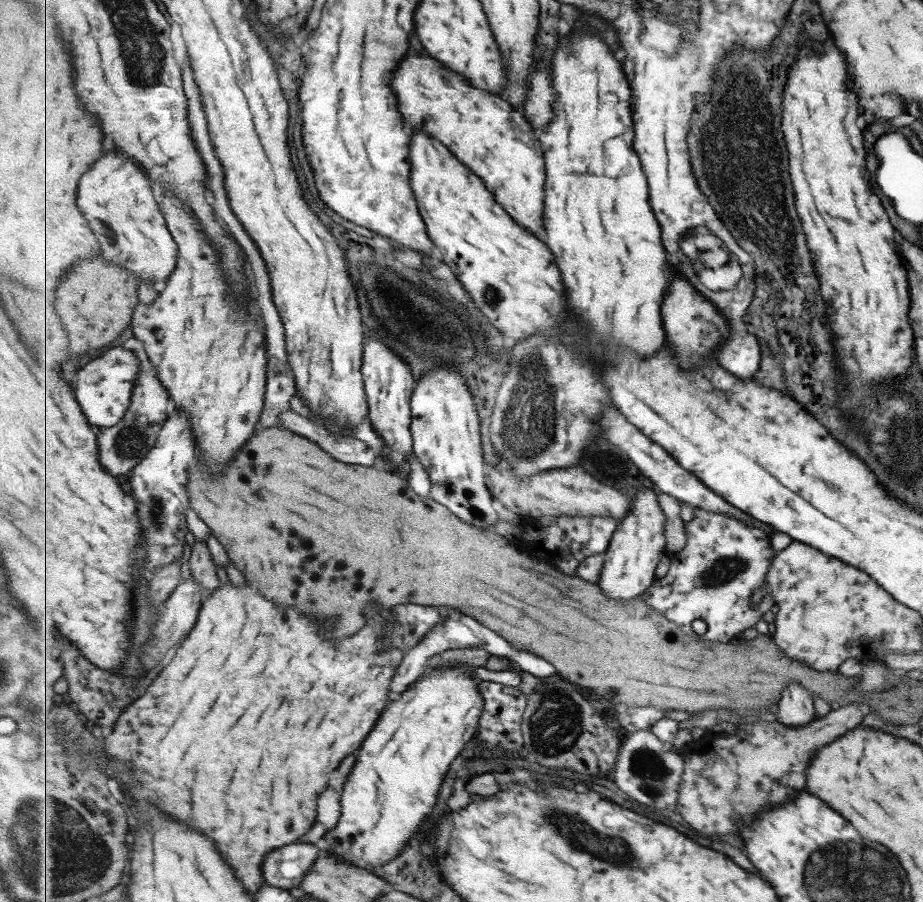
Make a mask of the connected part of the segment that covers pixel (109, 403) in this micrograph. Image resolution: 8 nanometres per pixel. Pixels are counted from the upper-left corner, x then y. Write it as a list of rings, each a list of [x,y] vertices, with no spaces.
[[[125,346],[113,347],[88,362],[84,367],[71,370],[71,378],[81,408],[91,425],[100,429],[119,425],[129,413],[134,398],[139,374],[142,374],[143,360],[137,352]]]

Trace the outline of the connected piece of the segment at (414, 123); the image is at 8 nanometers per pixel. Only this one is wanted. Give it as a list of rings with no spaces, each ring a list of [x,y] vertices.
[[[427,52],[407,54],[407,58],[395,67],[391,88],[399,98],[399,112],[403,114],[410,135],[415,130],[427,132],[442,141],[474,174],[486,181],[486,187],[494,192],[499,204],[523,227],[535,235],[544,237],[546,230],[546,154],[542,148],[540,132],[524,113],[513,108],[503,96],[481,90],[469,83],[467,77],[445,67],[439,59]]]

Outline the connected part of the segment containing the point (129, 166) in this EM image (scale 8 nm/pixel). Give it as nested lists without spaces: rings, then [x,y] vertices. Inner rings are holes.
[[[109,148],[78,188],[78,208],[101,243],[103,256],[131,270],[140,281],[169,281],[178,266],[178,241],[171,234],[151,188],[150,175],[124,152]]]

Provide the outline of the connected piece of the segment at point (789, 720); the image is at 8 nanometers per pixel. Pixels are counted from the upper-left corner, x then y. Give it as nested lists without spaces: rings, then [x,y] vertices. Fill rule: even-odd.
[[[790,682],[777,706],[777,720],[789,727],[807,726],[814,720],[811,694],[799,682]]]

